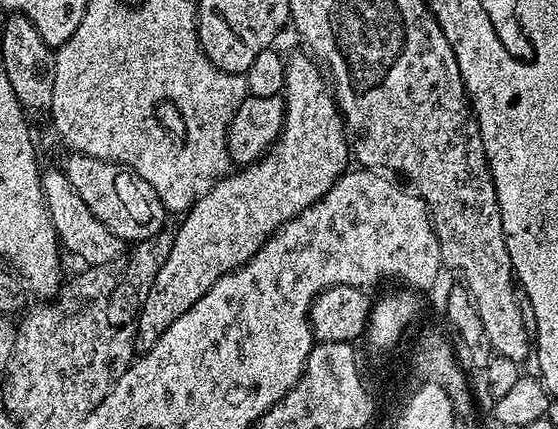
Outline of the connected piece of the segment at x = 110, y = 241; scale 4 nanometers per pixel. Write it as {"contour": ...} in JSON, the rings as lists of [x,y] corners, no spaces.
{"contour":[[[46,169],[41,176],[41,187],[47,212],[51,212],[51,222],[55,224],[58,243],[68,253],[70,250],[75,257],[82,258],[86,267],[114,265],[126,253],[125,239],[111,232],[111,228],[107,228],[107,224],[103,224],[103,220],[99,220],[99,216],[95,216],[87,204],[83,204],[79,192],[75,192],[75,187],[71,185],[71,180],[67,180],[64,169]]]}

